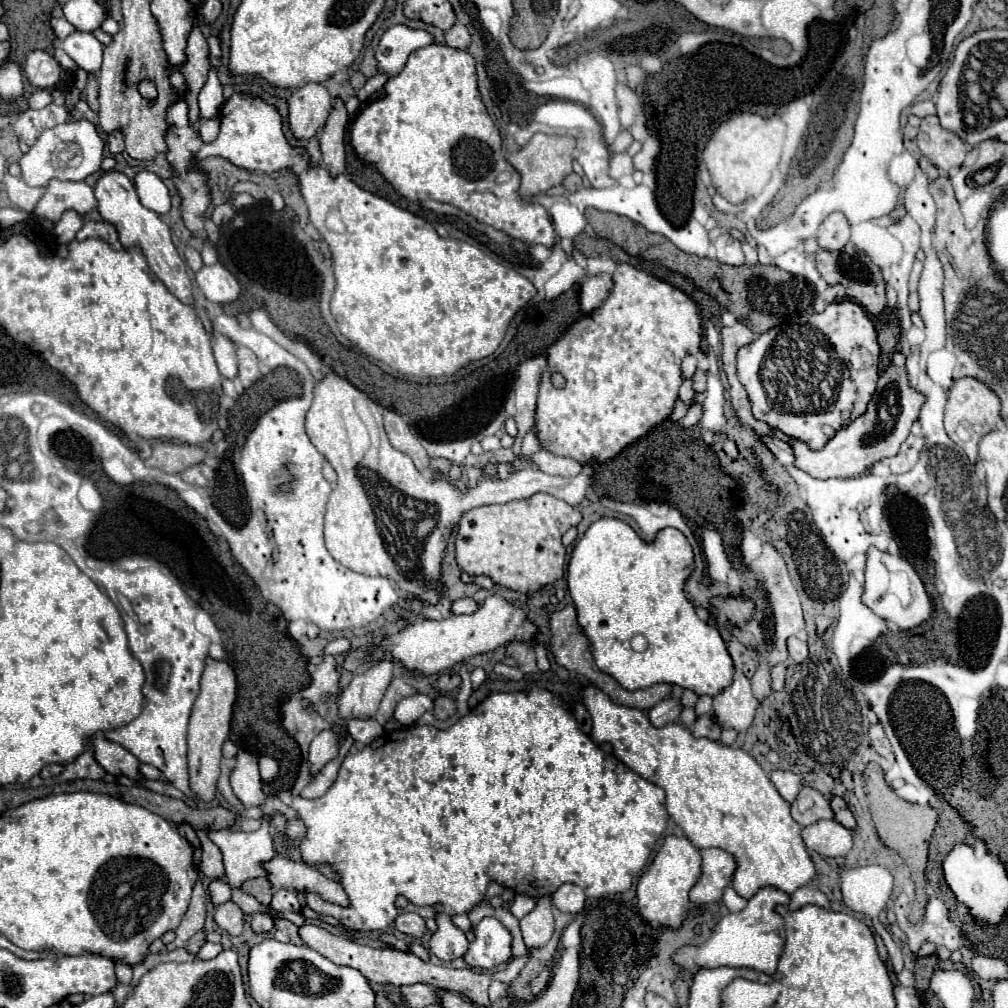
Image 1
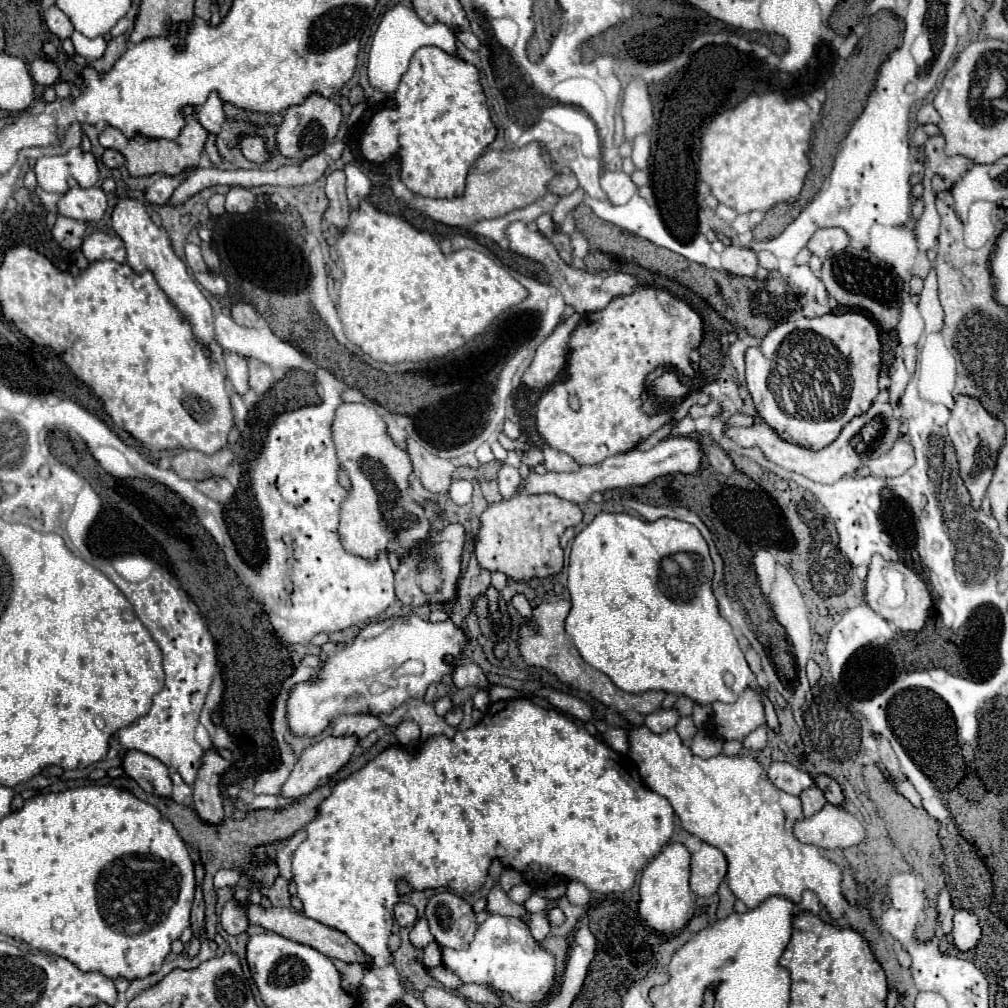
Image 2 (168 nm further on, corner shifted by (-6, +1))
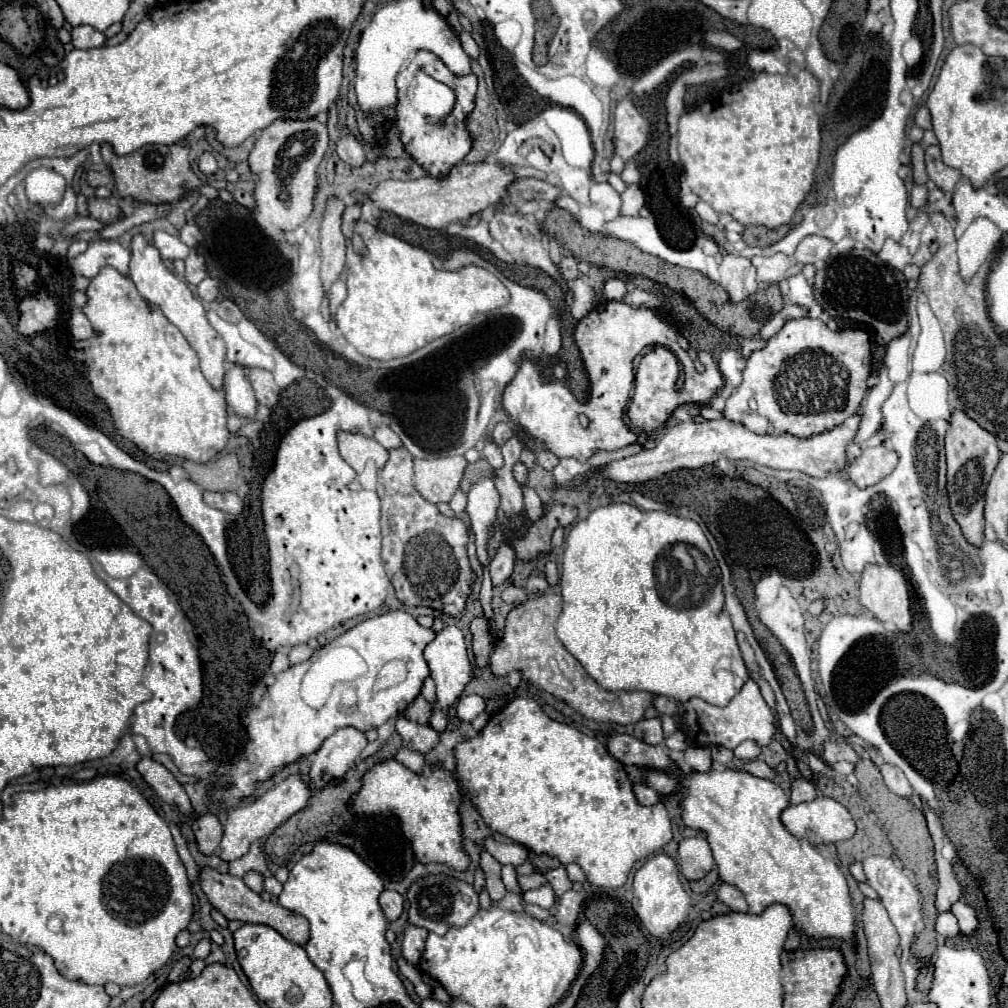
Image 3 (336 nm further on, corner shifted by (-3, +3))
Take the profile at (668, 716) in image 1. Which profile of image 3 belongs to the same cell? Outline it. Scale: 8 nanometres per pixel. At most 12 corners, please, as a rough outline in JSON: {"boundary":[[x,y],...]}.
{"boundary":[[643,718],[635,736],[647,744],[663,742],[661,718]]}

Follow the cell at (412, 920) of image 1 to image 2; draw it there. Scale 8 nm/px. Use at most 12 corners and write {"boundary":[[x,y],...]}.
{"boundary":[[406,902],[394,906],[394,920],[400,926],[416,922],[416,908]]}

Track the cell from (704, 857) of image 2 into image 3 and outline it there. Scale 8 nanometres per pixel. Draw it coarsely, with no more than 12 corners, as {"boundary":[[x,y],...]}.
{"boundary":[[705,838],[679,844],[679,870],[701,880],[715,866]]}

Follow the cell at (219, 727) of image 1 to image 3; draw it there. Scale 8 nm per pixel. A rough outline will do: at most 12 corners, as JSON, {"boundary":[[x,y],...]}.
{"boundary":[[213,812],[193,818],[193,834],[203,854],[213,854],[223,826]]}

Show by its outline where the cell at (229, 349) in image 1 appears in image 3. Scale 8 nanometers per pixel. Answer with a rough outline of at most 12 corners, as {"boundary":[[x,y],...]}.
{"boundary":[[243,366],[227,370],[227,408],[253,420],[257,400]]}

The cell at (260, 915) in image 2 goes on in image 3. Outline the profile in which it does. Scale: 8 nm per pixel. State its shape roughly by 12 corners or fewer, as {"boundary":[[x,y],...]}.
{"boundary":[[201,870],[201,888],[227,920],[271,926],[309,942],[303,916],[261,900],[241,878]]}

